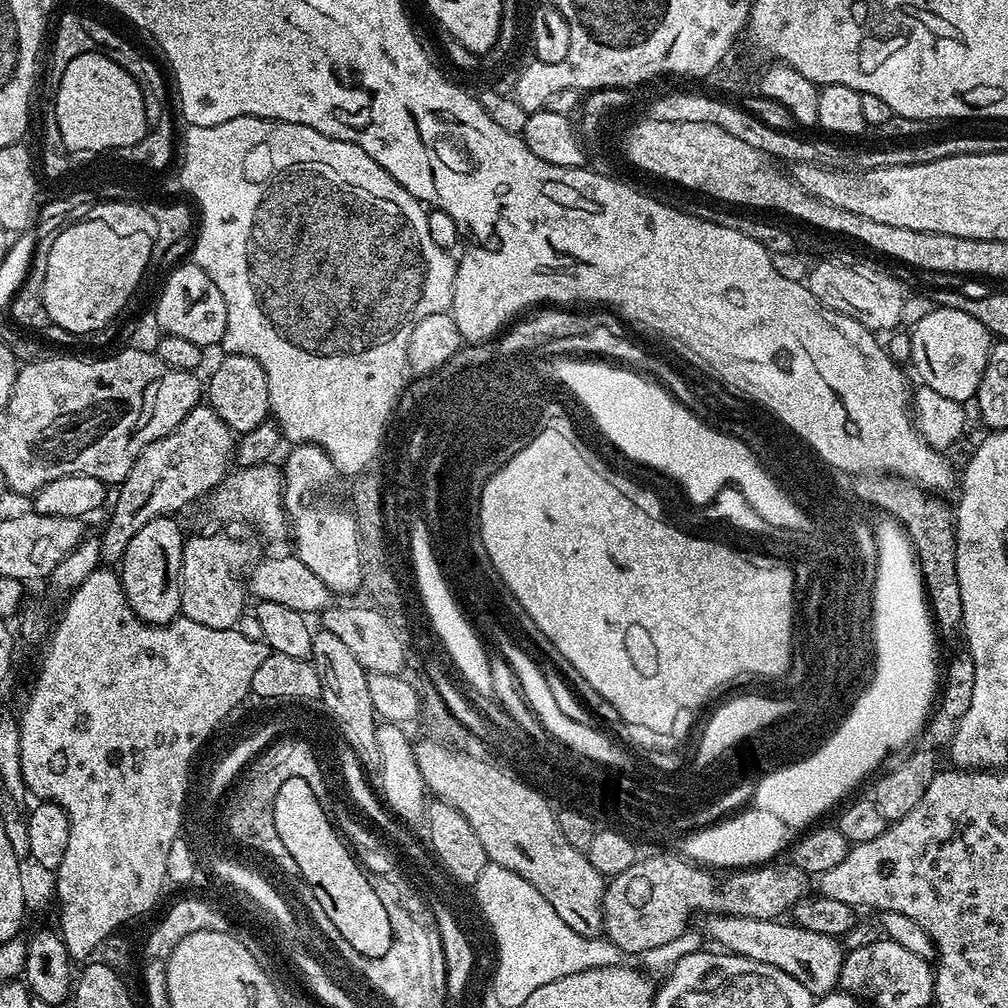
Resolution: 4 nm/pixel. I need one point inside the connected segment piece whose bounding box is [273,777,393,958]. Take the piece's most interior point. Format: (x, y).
(338, 880)

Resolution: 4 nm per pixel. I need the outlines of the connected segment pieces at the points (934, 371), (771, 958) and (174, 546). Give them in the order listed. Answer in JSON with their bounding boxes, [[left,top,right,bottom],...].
[[910,306,989,402],[704,915,846,997],[118,516,186,624]]

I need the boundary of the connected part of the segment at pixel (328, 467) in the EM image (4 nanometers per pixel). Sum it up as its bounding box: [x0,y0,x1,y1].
[282,444,362,594]

